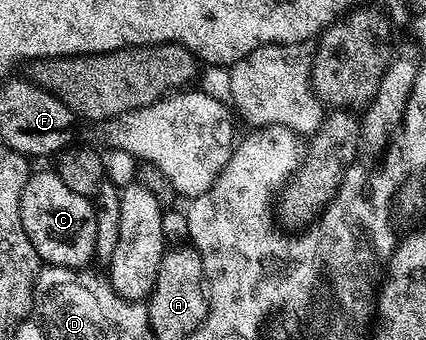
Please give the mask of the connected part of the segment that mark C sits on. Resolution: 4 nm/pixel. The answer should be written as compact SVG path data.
M34 171L25 184L21 195L21 221L31 246L35 246L38 257L46 265L55 268L84 269L88 260L94 259L95 210L90 197L75 194L63 183L56 171Z

